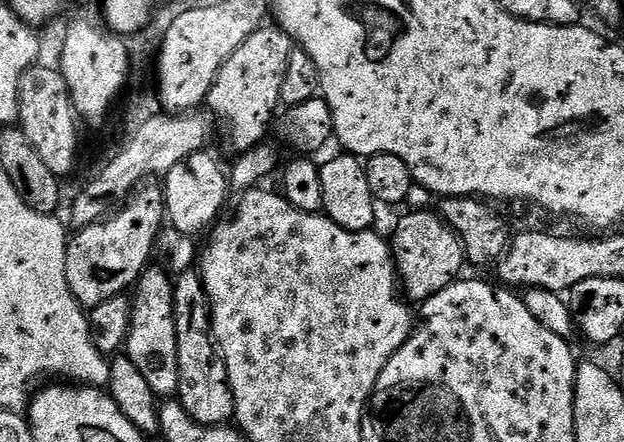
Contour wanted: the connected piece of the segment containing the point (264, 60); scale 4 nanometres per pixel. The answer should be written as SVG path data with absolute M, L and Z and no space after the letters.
M265 25L247 37L218 72L207 103L218 120L225 120L229 141L237 153L248 153L266 140L273 115L281 103L284 72L292 48L291 37L283 29Z

